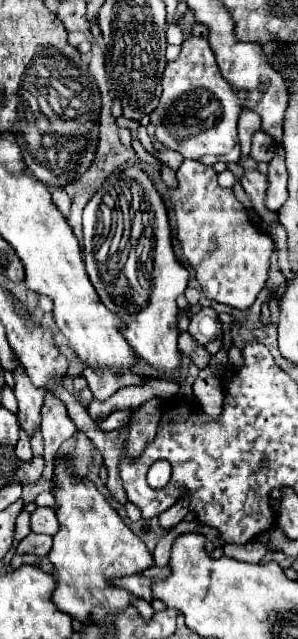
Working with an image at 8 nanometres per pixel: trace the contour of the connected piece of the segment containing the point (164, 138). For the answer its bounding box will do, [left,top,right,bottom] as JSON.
[150,37,244,165]

